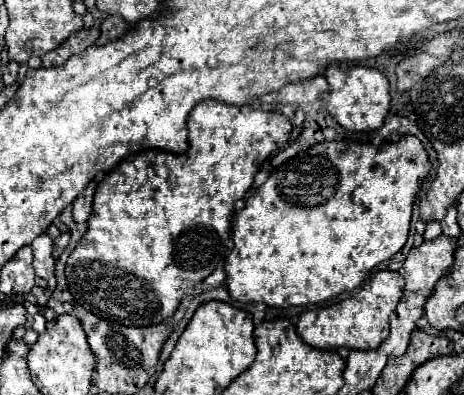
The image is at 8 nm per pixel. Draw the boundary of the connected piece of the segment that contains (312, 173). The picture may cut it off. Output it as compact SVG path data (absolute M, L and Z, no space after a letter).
M403 136L399 142L383 142L381 146L373 146L373 144L359 144L359 142L351 142L351 140L335 140L335 142L321 142L315 144L311 148L307 148L305 152L297 154L295 158L287 160L285 164L281 164L279 168L275 168L269 176L269 180L265 184L261 184L257 190L253 190L245 202L245 208L241 212L237 212L235 224L233 224L233 250L225 260L225 274L227 274L227 292L233 300L237 302L263 302L267 306L279 306L279 308L287 308L287 306L307 306L307 304L321 304L327 302L347 290L357 288L367 276L369 272L389 260L391 256L395 256L407 242L409 236L409 222L411 222L411 206L413 200L417 196L417 190L423 182L423 178L429 174L431 164L427 158L427 152L423 148L423 144L419 142L417 136Z

